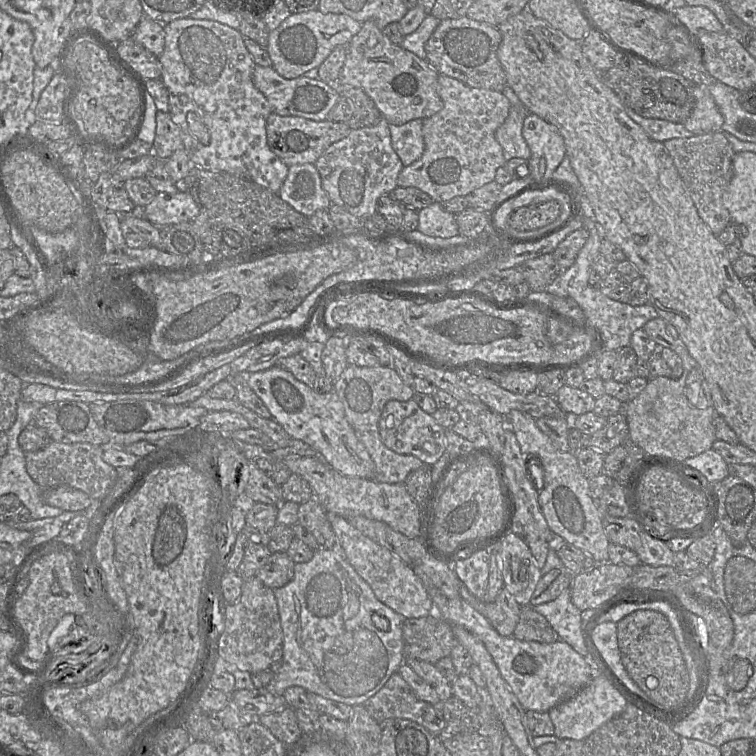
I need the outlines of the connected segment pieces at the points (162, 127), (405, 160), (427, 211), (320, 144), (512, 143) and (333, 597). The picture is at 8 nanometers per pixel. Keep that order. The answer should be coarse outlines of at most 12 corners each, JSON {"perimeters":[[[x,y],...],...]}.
{"perimeters":[[[156,112],[152,144],[157,160],[183,149],[169,112]],[[423,122],[389,125],[392,148],[404,167],[424,152]],[[433,202],[418,212],[427,236],[459,235],[456,215]],[[271,113],[269,149],[288,167],[315,164],[348,136],[345,122]],[[512,88],[502,93],[511,107],[495,138],[506,162],[528,160],[531,152],[522,135],[529,112]],[[339,548],[274,589],[280,669],[362,705],[404,662],[406,618]]]}

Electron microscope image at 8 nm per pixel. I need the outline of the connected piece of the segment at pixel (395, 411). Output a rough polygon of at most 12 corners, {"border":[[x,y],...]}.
{"border":[[413,399],[386,403],[387,448],[433,466],[445,429]]}

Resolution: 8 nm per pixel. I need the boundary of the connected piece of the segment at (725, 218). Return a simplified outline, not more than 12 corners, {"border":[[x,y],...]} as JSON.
{"border":[[723,131],[663,143],[714,235],[735,155]]}

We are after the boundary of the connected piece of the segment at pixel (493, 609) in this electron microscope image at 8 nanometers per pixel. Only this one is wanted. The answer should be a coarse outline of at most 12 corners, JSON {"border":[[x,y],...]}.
{"border":[[462,582],[459,595],[500,635],[513,636],[521,606],[503,587],[491,603]]}

